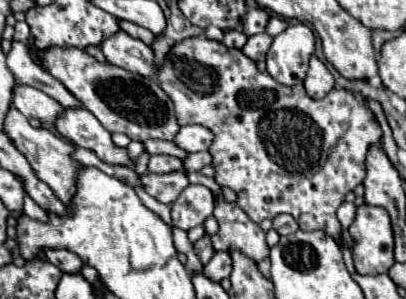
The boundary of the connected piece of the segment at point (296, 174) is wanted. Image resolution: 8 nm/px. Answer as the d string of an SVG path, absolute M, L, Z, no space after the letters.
M205 37L185 39L171 49L165 65L159 69L159 85L175 103L179 125L199 123L215 133L209 147L215 181L237 193L235 203L255 223L289 213L303 231L321 229L339 245L343 243L337 207L349 191L363 183L367 149L381 139L381 129L367 105L357 103L355 97L341 87L335 87L321 101L311 99L305 95L303 85L281 85L269 73L257 71L257 65L239 49L227 49L223 43Z

